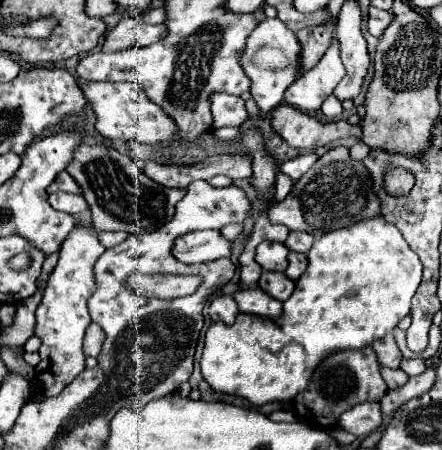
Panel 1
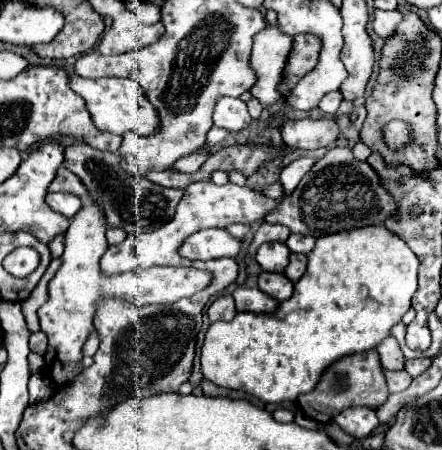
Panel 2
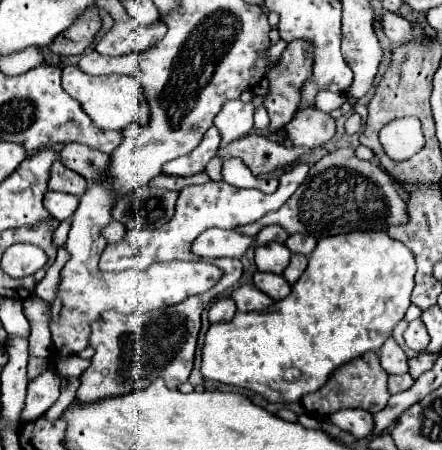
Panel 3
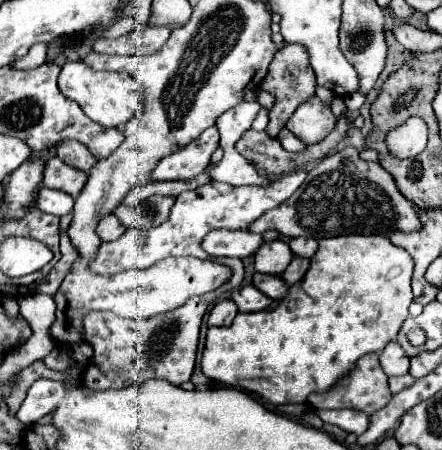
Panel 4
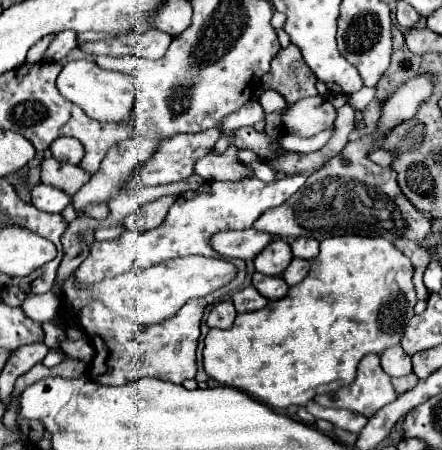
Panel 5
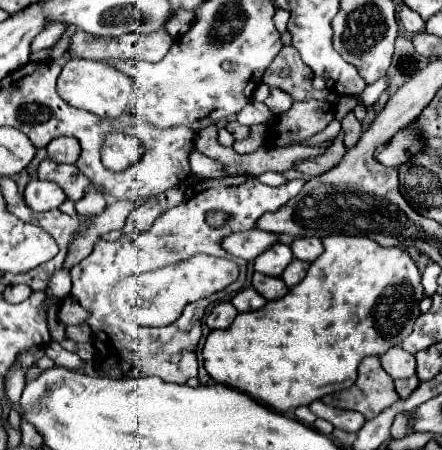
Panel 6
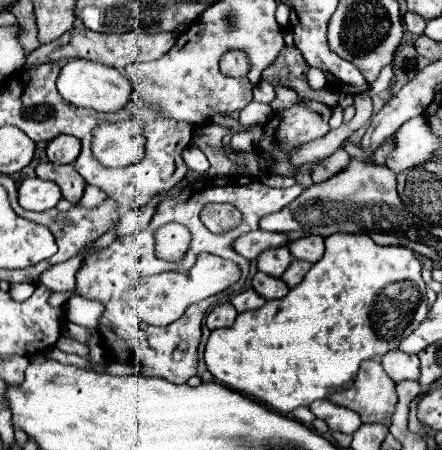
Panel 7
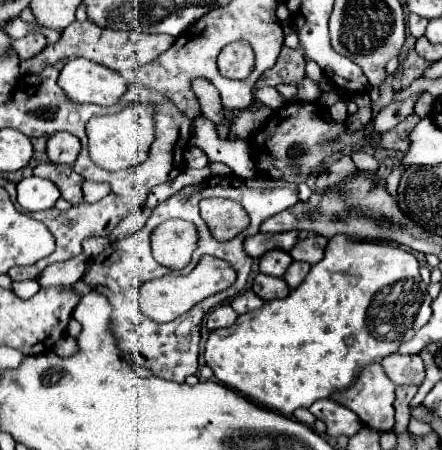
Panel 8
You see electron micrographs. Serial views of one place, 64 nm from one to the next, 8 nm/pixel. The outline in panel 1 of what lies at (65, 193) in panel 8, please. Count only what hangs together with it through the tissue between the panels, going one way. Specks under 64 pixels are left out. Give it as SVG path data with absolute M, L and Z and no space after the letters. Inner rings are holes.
M60 172L56 176L56 180L46 188L48 194L54 194L54 192L68 192L68 194L80 194L80 186L72 180L72 176L68 176L68 172Z

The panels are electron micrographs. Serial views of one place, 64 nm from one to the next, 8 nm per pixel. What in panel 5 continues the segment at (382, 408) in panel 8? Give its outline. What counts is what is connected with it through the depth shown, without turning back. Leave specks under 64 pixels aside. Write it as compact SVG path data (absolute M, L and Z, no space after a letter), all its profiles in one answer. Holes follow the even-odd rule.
M376 354L364 356L358 364L356 380L330 396L318 396L316 400L328 408L346 408L366 418L374 416L380 408L396 400L396 392L390 384L390 376L382 370Z

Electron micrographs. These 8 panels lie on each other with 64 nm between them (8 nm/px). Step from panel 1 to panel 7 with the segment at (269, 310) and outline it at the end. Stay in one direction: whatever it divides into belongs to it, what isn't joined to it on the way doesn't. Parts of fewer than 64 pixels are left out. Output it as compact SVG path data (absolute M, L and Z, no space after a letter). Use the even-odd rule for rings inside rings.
M248 288L248 290L238 292L230 302L234 304L234 308L236 308L238 312L246 312L246 310L256 310L256 308L264 306L266 300L264 300L258 292L254 292L252 288Z

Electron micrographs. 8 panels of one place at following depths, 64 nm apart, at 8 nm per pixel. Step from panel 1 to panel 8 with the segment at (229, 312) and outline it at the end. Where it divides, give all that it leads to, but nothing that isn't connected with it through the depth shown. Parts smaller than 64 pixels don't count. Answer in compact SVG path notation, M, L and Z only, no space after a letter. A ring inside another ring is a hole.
M220 304L216 306L210 314L208 314L208 320L206 320L206 326L208 330L218 330L218 328L226 328L226 326L232 326L236 322L238 314L232 310L230 304Z

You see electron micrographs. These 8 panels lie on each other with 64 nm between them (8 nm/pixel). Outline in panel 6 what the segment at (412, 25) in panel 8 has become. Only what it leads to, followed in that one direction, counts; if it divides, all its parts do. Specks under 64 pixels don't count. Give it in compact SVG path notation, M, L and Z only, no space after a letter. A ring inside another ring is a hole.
M402 6L402 8L400 8L400 12L398 12L398 20L400 20L402 28L408 30L408 32L412 32L412 34L420 32L422 26L424 26L424 20L420 18L420 14L414 12L414 10L410 10L408 6Z

